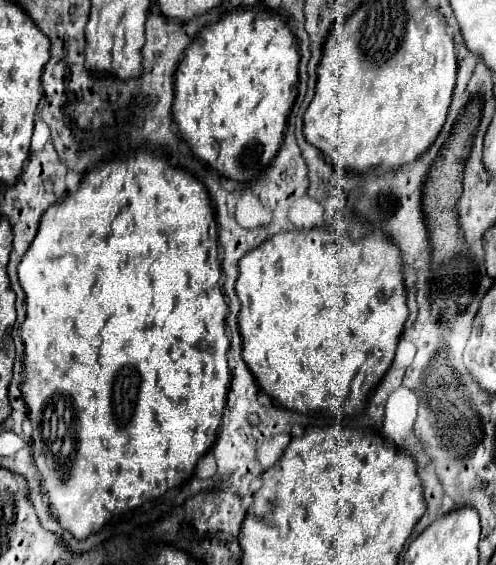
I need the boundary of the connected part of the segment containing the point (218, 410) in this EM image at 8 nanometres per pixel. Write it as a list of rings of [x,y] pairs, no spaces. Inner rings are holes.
[[[135,152],[127,154],[127,158],[121,162],[101,162],[83,176],[77,192],[69,194],[61,204],[51,206],[43,214],[39,232],[17,272],[19,282],[25,290],[27,306],[27,316],[21,324],[25,360],[23,382],[19,384],[19,388],[29,410],[29,420],[33,424],[31,442],[35,466],[41,474],[41,486],[45,488],[49,506],[57,516],[61,528],[71,532],[77,540],[85,540],[89,534],[99,532],[115,514],[135,510],[145,502],[155,500],[167,490],[189,480],[199,458],[203,458],[207,450],[215,444],[231,384],[231,370],[227,362],[227,304],[219,284],[221,264],[217,260],[217,222],[211,208],[211,196],[193,174],[169,166],[169,162],[161,154]],[[67,432],[73,434],[73,452],[69,454],[71,464],[59,468],[55,464],[55,458],[61,446],[55,444],[55,438],[63,438],[63,434]]]

